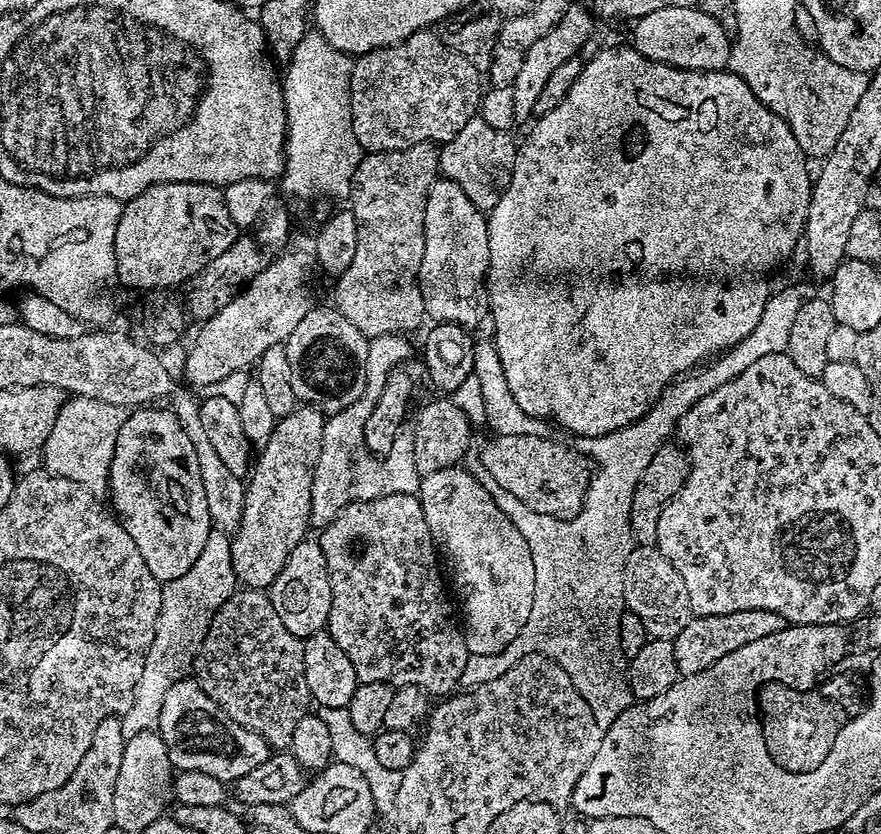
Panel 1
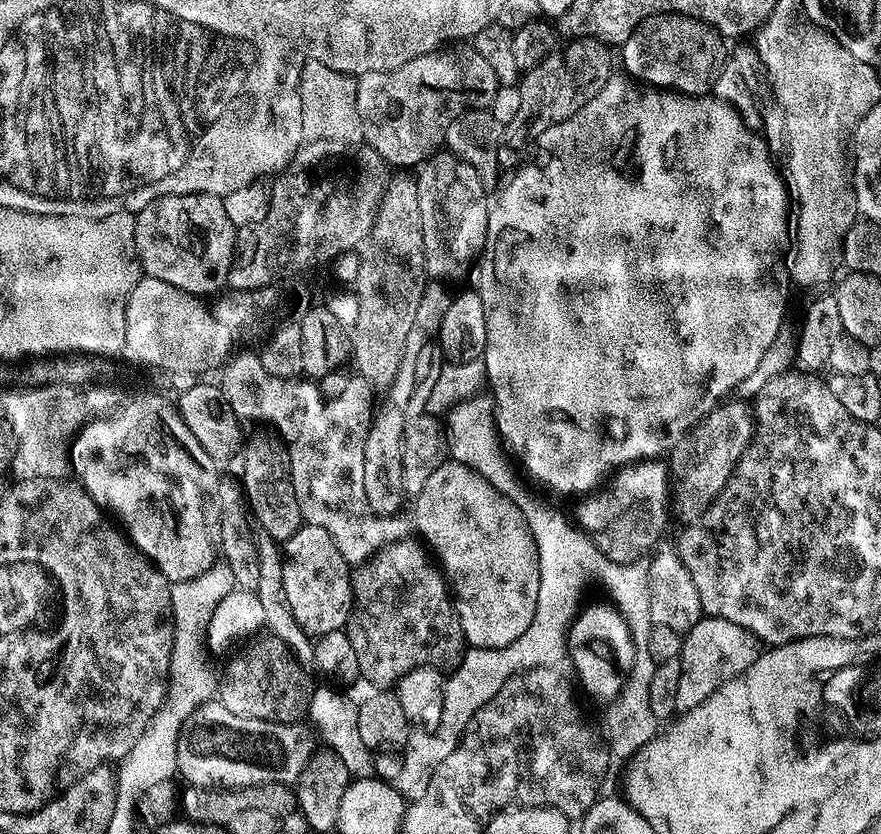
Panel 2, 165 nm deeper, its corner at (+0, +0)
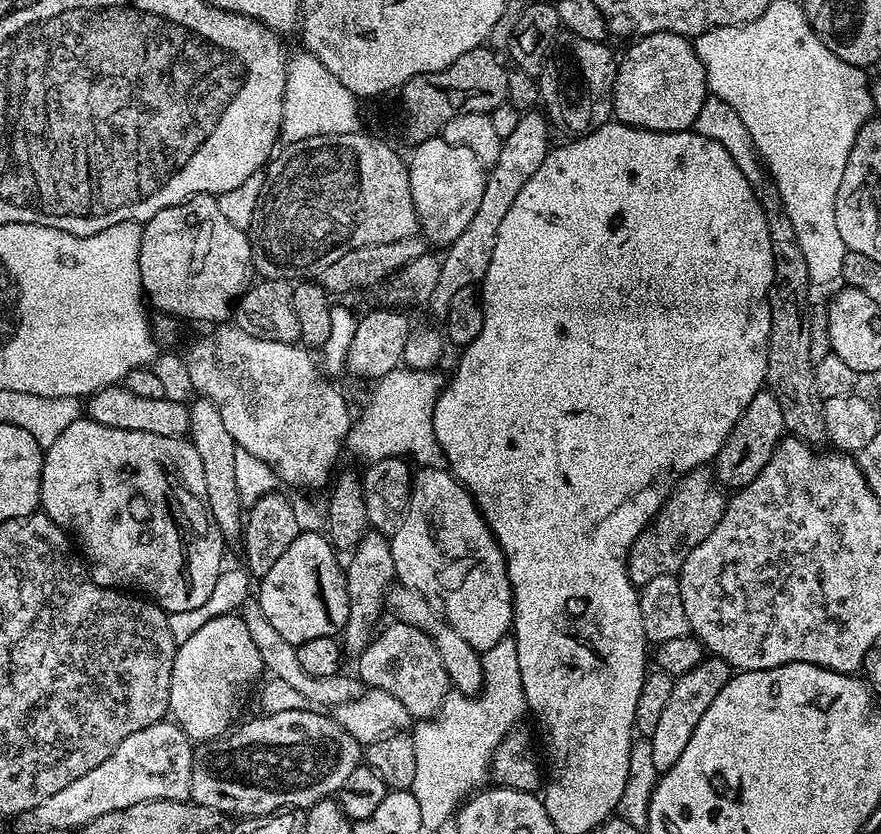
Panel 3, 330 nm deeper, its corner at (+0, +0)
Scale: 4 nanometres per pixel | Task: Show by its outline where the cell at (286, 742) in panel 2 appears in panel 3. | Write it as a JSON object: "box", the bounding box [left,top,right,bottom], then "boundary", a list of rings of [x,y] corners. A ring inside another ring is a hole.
{"box":[192,710,362,818],"boundary":[[[285,710],[281,713],[260,714],[257,720],[245,719],[239,726],[233,727],[231,731],[220,737],[219,740],[209,740],[201,743],[195,749],[192,757],[192,795],[195,803],[212,808],[215,812],[236,816],[232,818],[251,818],[253,816],[264,816],[268,812],[279,812],[281,808],[298,808],[307,810],[318,801],[331,797],[340,791],[346,778],[353,773],[354,769],[362,764],[362,746],[353,736],[346,734],[343,728],[336,723],[331,715],[320,710]]]}

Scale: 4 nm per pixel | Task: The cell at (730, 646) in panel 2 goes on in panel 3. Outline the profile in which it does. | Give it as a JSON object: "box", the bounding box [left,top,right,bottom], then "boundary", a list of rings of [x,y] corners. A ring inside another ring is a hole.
{"box":[650,658,733,774],"boundary":[[[706,658],[698,666],[694,666],[694,670],[675,677],[670,690],[670,698],[662,709],[658,727],[654,729],[654,734],[650,737],[654,750],[654,765],[657,766],[660,774],[668,772],[670,766],[674,766],[678,758],[682,758],[682,750],[686,750],[686,742],[690,742],[694,734],[694,726],[698,726],[702,714],[710,710],[710,702],[718,698],[722,686],[726,686],[726,682],[731,680],[733,675],[733,669],[725,660]]]}

